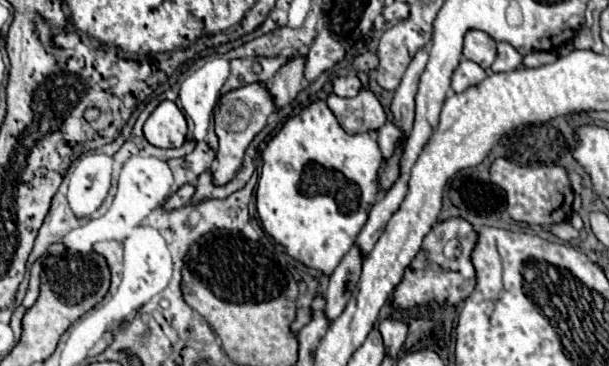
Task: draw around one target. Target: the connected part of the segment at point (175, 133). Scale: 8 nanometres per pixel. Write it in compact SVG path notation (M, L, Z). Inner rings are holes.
M163 100L143 126L145 138L159 148L179 148L187 138L187 122L175 102Z

